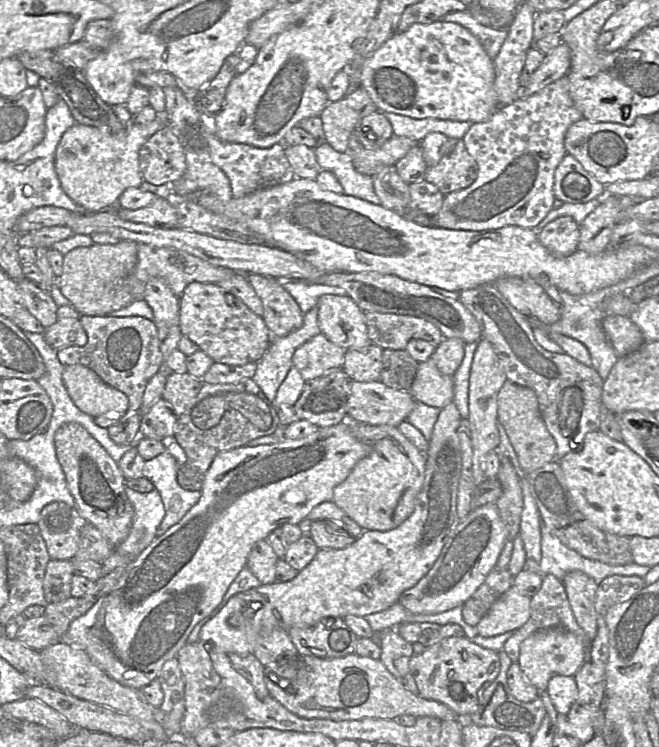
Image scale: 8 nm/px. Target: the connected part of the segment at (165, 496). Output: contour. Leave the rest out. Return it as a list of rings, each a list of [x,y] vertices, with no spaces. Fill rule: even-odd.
[[[167,449],[145,461],[143,476],[159,491],[165,508],[165,516],[156,531],[156,536],[163,535],[178,523],[201,497],[201,491],[186,490],[179,485],[177,482],[179,467],[176,459]]]

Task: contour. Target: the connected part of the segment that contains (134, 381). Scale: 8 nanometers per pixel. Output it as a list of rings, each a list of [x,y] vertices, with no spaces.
[[[81,315],[80,324],[87,334],[84,346],[68,346],[57,350],[64,365],[81,364],[93,370],[109,386],[125,393],[129,400],[126,412],[111,411],[94,417],[94,422],[104,428],[115,424],[124,416],[141,413],[143,394],[148,381],[163,367],[157,325],[141,316],[113,317]]]

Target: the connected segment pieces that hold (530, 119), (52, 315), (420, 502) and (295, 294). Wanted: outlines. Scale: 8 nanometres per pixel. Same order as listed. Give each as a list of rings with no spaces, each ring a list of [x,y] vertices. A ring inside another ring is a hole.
[[[563,76],[531,96],[525,98],[517,98],[511,104],[504,107],[499,107],[498,110],[488,120],[484,122],[474,123],[463,137],[463,140],[468,152],[477,162],[477,178],[469,187],[445,195],[441,209],[436,215],[432,217],[433,226],[452,230],[467,231],[489,231],[505,226],[519,226],[523,228],[535,229],[536,226],[553,208],[555,201],[553,192],[554,173],[561,160],[567,154],[564,145],[566,132],[572,124],[581,120],[582,118],[582,113],[576,108],[574,101],[570,95],[569,80],[567,76]]]
[[[27,278],[17,282],[28,311],[45,329],[53,325],[58,320],[58,306],[54,302],[52,295]]]
[[[449,403],[440,409],[432,435],[428,440],[425,453],[425,477],[417,495],[412,514],[398,527],[389,531],[364,530],[349,546],[343,549],[319,549],[312,561],[298,572],[295,578],[286,582],[275,581],[261,584],[244,592],[233,595],[228,602],[212,616],[201,628],[199,640],[226,654],[253,654],[256,639],[263,627],[280,626],[309,627],[324,618],[345,618],[348,615],[365,617],[367,615],[389,609],[402,593],[416,585],[432,568],[450,534],[456,528],[459,518],[457,514],[457,492],[461,473],[461,449],[457,429],[461,421],[455,404]],[[252,603],[260,605],[251,616],[247,616],[244,624],[233,627],[228,619],[235,613],[242,612]]]
[[[285,280],[283,286],[304,314],[314,308],[323,295],[347,296],[346,291],[340,287],[313,284],[302,280]]]

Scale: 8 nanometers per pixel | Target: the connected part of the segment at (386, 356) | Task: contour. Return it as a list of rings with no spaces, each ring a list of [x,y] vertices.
[[[383,349],[379,381],[392,389],[409,391],[418,365],[406,350]]]

